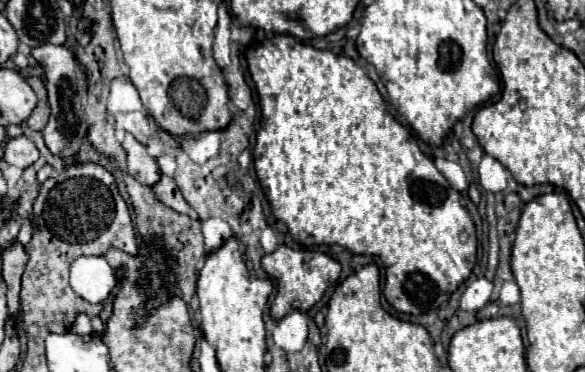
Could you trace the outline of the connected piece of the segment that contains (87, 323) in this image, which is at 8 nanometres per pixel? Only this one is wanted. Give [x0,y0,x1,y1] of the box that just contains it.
[71,314,93,334]

